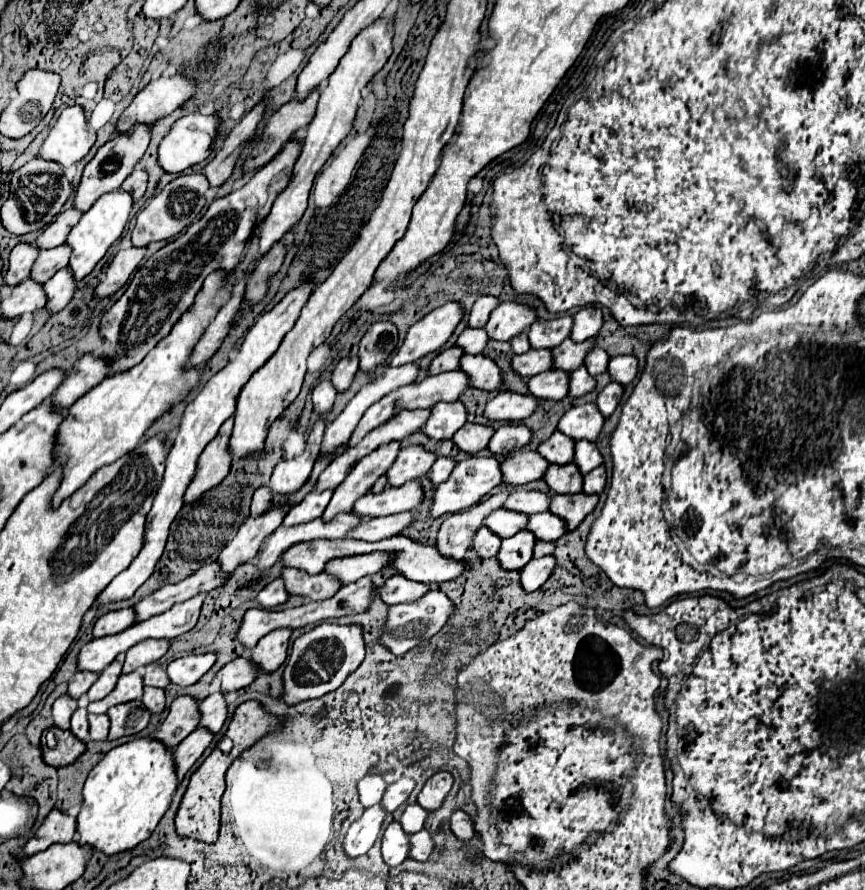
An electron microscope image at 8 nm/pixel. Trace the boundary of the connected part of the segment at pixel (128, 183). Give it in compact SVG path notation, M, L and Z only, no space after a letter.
M135 167L135 171L123 181L121 189L131 191L131 193L133 193L133 199L137 201L137 199L143 197L143 193L145 193L145 189L147 189L147 181L149 181L147 171L145 171L143 167Z

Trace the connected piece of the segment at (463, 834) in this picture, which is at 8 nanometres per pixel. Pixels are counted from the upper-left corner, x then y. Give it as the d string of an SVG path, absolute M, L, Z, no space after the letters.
M457 811L451 817L451 831L455 833L457 839L461 841L469 841L469 839L477 839L477 833L473 829L473 819L465 813L465 811Z

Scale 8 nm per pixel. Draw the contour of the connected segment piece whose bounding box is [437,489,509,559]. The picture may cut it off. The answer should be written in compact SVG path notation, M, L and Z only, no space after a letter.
M503 489L501 493L491 495L487 501L479 501L477 505L447 517L437 535L439 551L445 555L463 559L467 549L471 547L471 541L473 541L477 529L483 525L485 517L489 513L501 509L503 503L507 501L507 497L509 497L509 493Z

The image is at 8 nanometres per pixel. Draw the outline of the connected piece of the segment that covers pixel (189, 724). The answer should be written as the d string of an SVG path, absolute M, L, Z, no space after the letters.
M191 695L177 697L169 707L169 717L153 735L159 741L167 741L169 747L177 747L201 721L199 701Z

